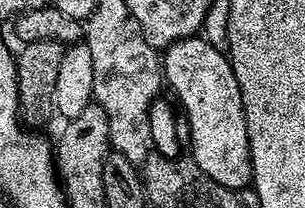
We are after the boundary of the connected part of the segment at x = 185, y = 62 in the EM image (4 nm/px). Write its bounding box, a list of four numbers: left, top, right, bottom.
[163,37,253,192]

